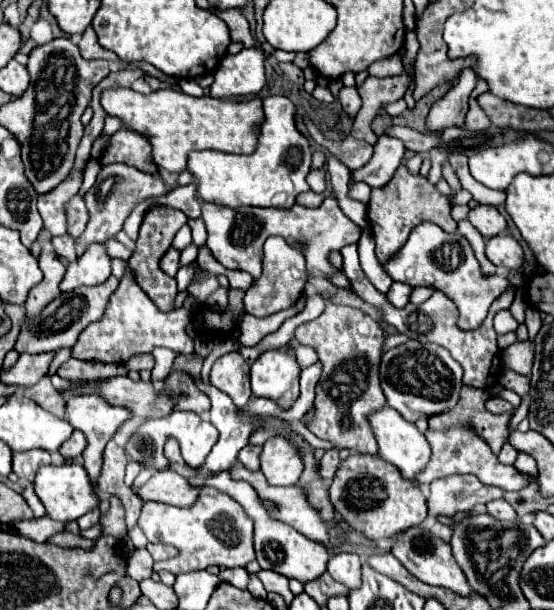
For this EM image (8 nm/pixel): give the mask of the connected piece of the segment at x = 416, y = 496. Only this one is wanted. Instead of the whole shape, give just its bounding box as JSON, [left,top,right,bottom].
[330,455,428,543]

